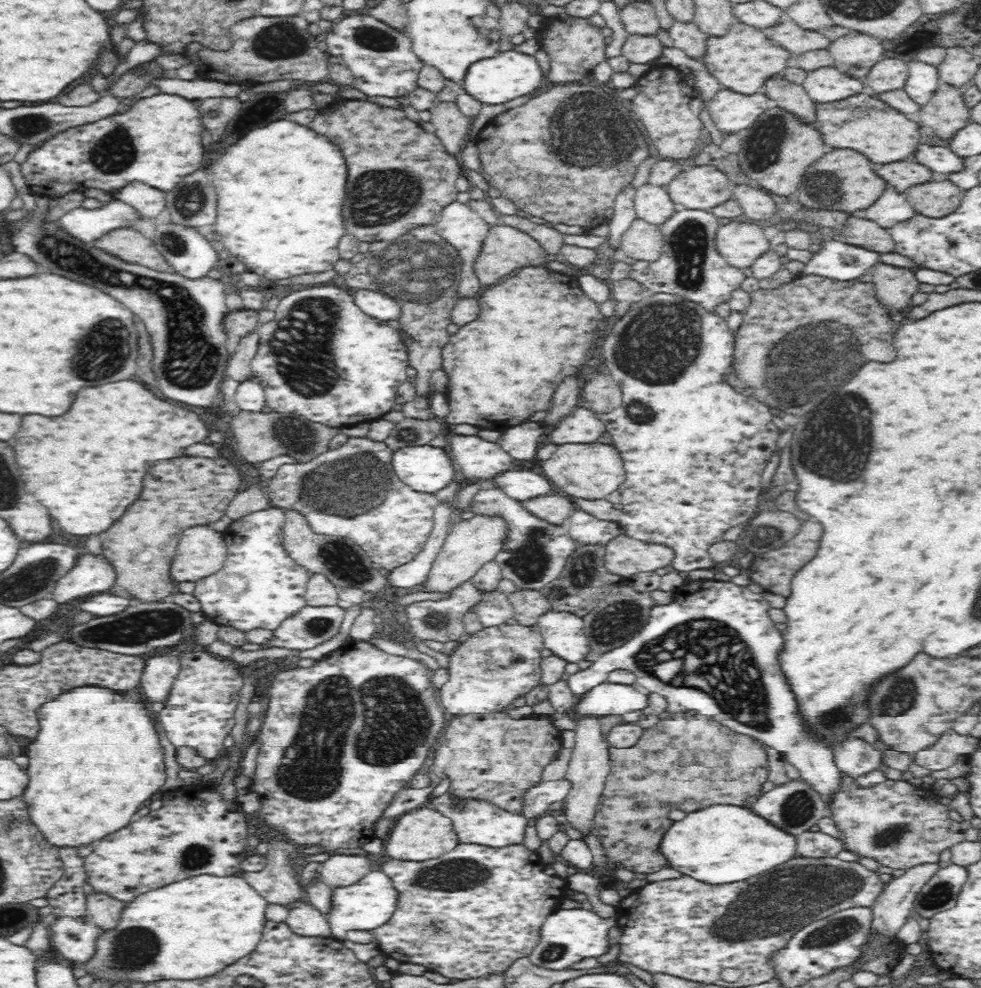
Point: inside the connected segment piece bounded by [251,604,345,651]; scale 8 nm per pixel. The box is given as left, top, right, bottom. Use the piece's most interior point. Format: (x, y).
(307, 627)

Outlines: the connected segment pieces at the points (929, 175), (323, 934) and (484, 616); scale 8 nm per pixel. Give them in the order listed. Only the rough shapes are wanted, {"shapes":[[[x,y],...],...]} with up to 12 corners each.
{"shapes":[[[915,160],[872,164],[888,186],[906,193],[936,175]],[[309,903],[289,910],[292,933],[316,940],[332,938],[327,918]],[[500,589],[483,593],[475,613],[485,627],[506,624],[515,612]]]}

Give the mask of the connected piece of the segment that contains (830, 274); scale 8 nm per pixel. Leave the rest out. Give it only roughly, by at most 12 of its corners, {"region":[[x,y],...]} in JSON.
{"region":[[828,237],[796,278],[856,280],[879,255]]}

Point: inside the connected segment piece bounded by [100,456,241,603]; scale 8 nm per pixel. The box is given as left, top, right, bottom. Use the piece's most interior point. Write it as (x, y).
(181, 493)

